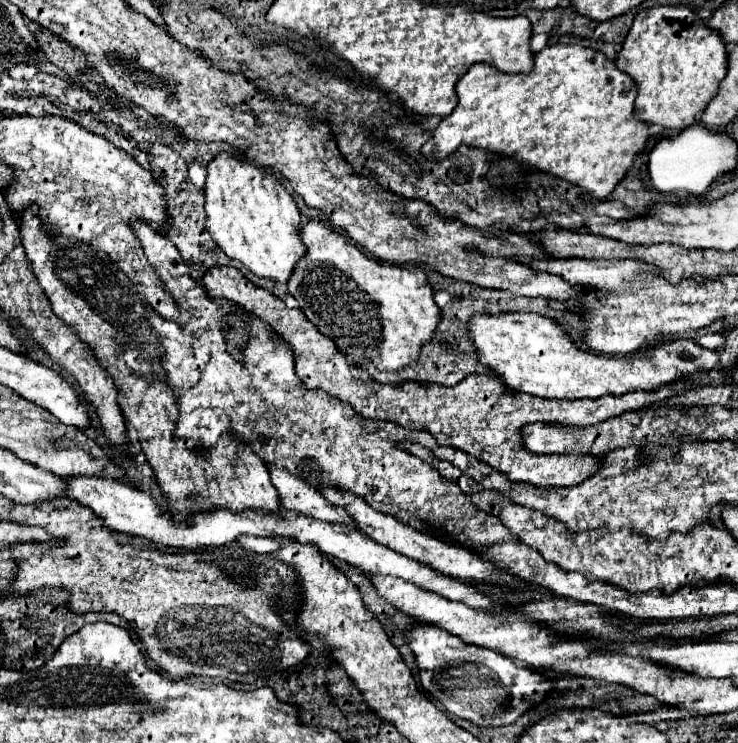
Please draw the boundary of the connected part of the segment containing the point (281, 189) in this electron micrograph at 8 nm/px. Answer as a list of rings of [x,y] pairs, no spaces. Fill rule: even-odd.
[[[220,151],[210,163],[208,163],[208,179],[204,183],[204,193],[206,193],[206,227],[216,241],[216,245],[230,257],[240,261],[246,269],[250,269],[258,277],[270,277],[278,281],[288,281],[294,265],[304,257],[304,243],[298,235],[298,225],[300,225],[300,211],[290,195],[290,191],[280,183],[280,179],[258,165],[250,165],[242,159],[238,159],[232,153]]]

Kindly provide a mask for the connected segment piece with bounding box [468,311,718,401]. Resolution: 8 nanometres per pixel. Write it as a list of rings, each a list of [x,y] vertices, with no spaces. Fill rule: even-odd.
[[[534,313],[474,315],[468,321],[468,339],[476,347],[478,361],[490,367],[506,387],[542,399],[596,399],[602,395],[622,395],[630,391],[654,391],[682,375],[718,365],[718,353],[696,345],[690,339],[658,343],[648,355],[608,357],[576,347],[564,329],[548,317]]]

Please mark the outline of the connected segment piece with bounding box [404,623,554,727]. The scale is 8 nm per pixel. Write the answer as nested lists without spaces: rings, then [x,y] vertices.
[[[412,623],[404,637],[418,663],[420,687],[436,697],[450,715],[480,727],[510,725],[552,693],[554,683],[544,673],[492,649],[468,645],[436,625]]]

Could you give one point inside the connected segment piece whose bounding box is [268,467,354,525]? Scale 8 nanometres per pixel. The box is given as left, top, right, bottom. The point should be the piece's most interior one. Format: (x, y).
(294, 494)

